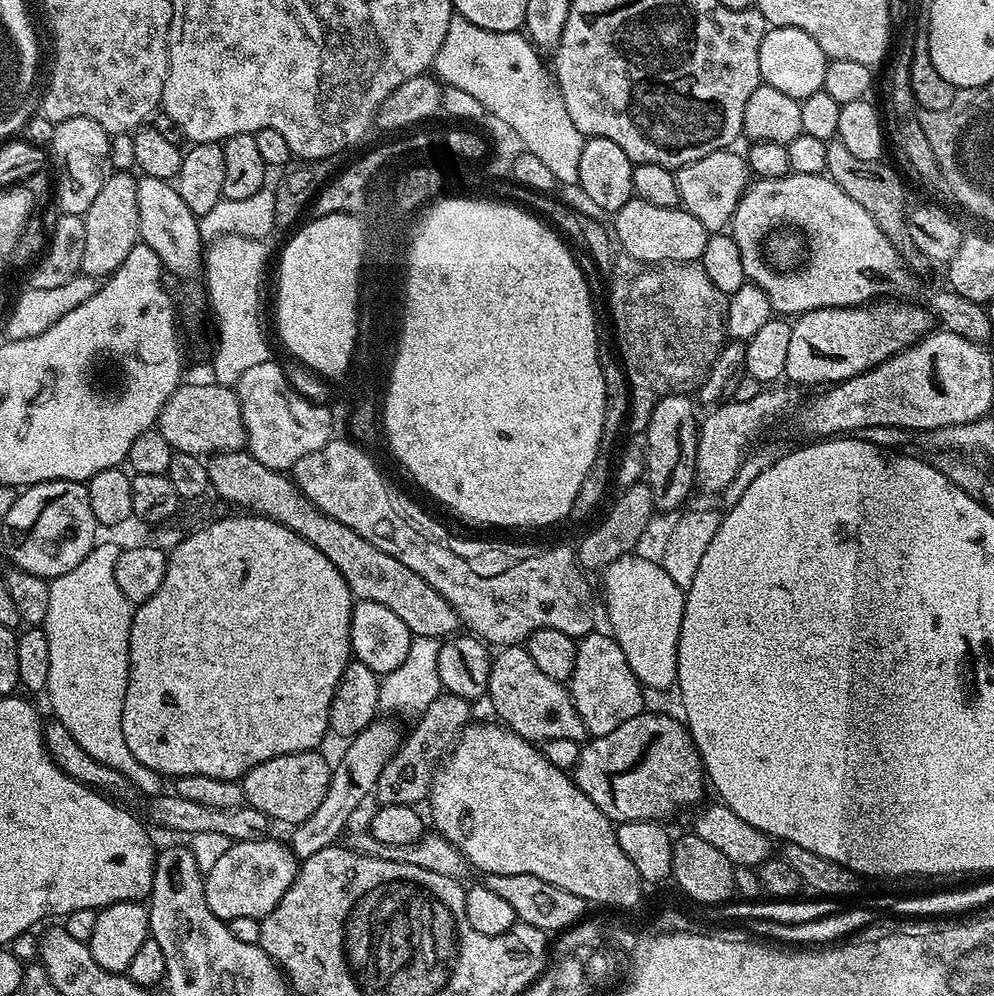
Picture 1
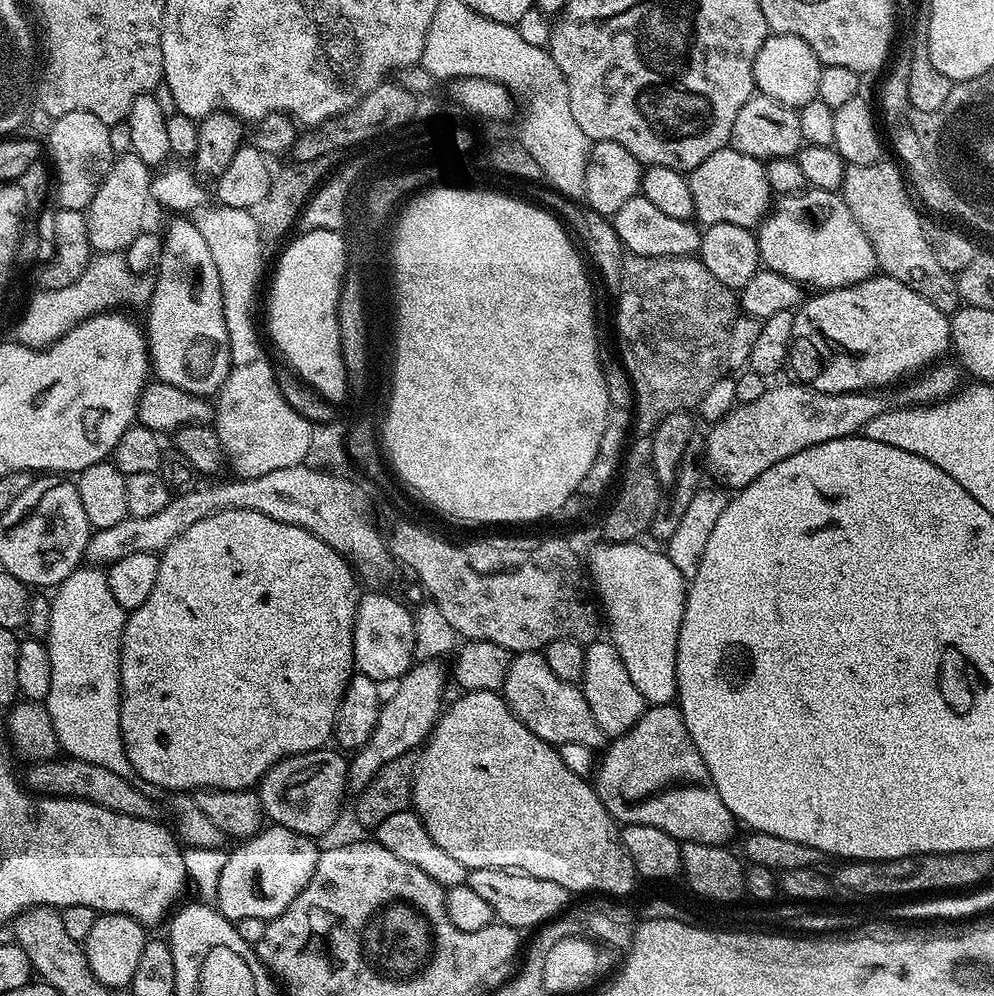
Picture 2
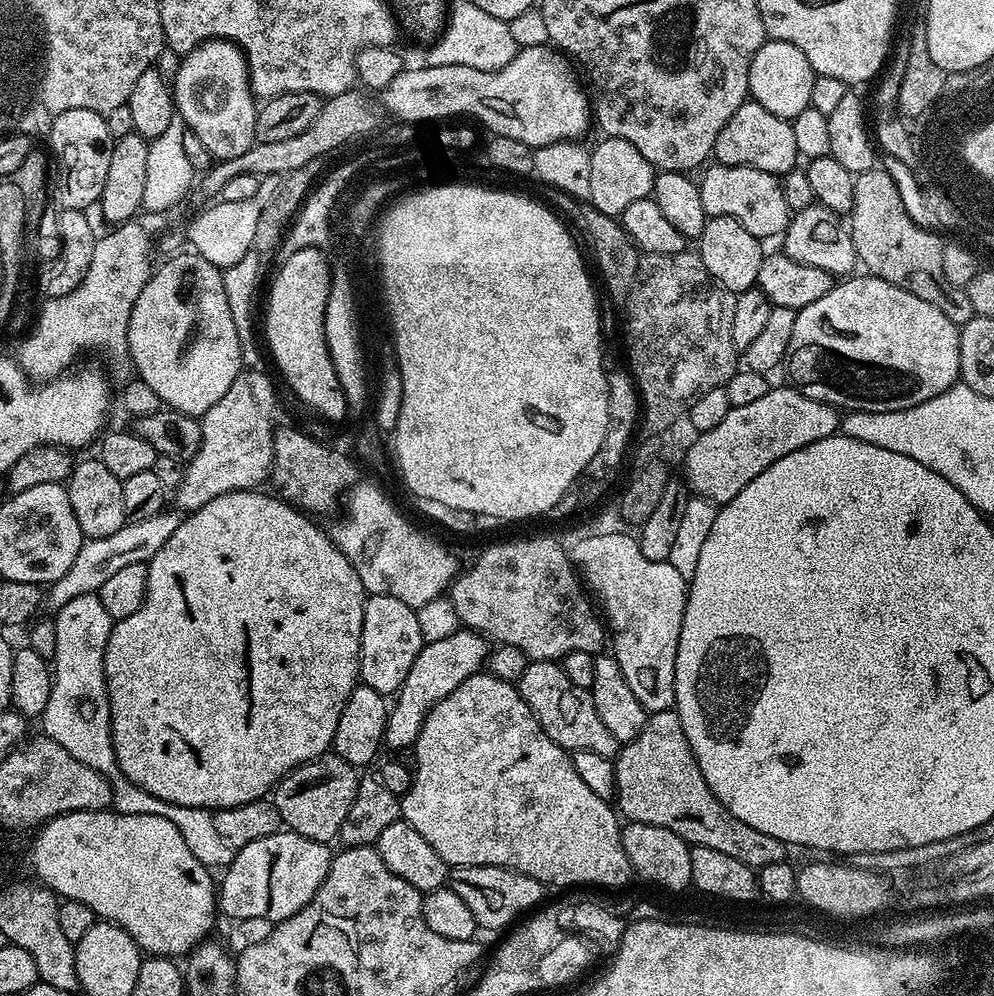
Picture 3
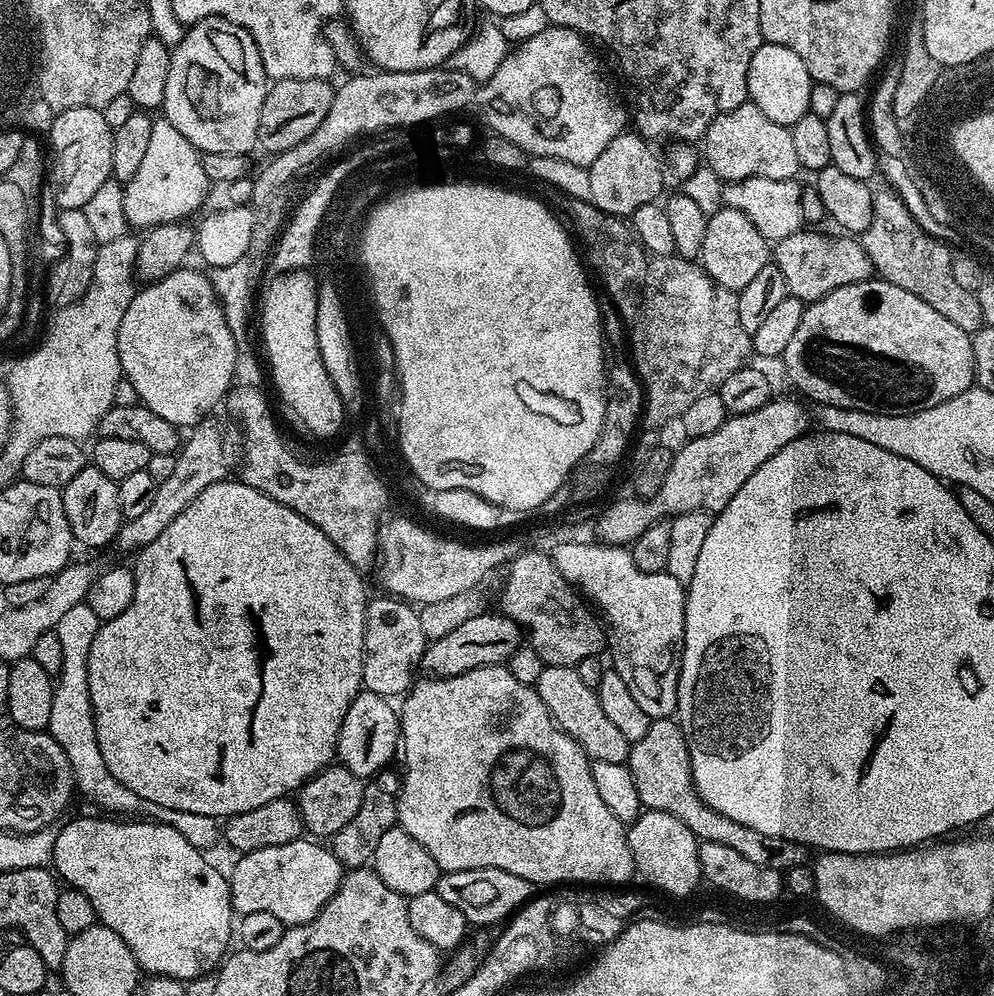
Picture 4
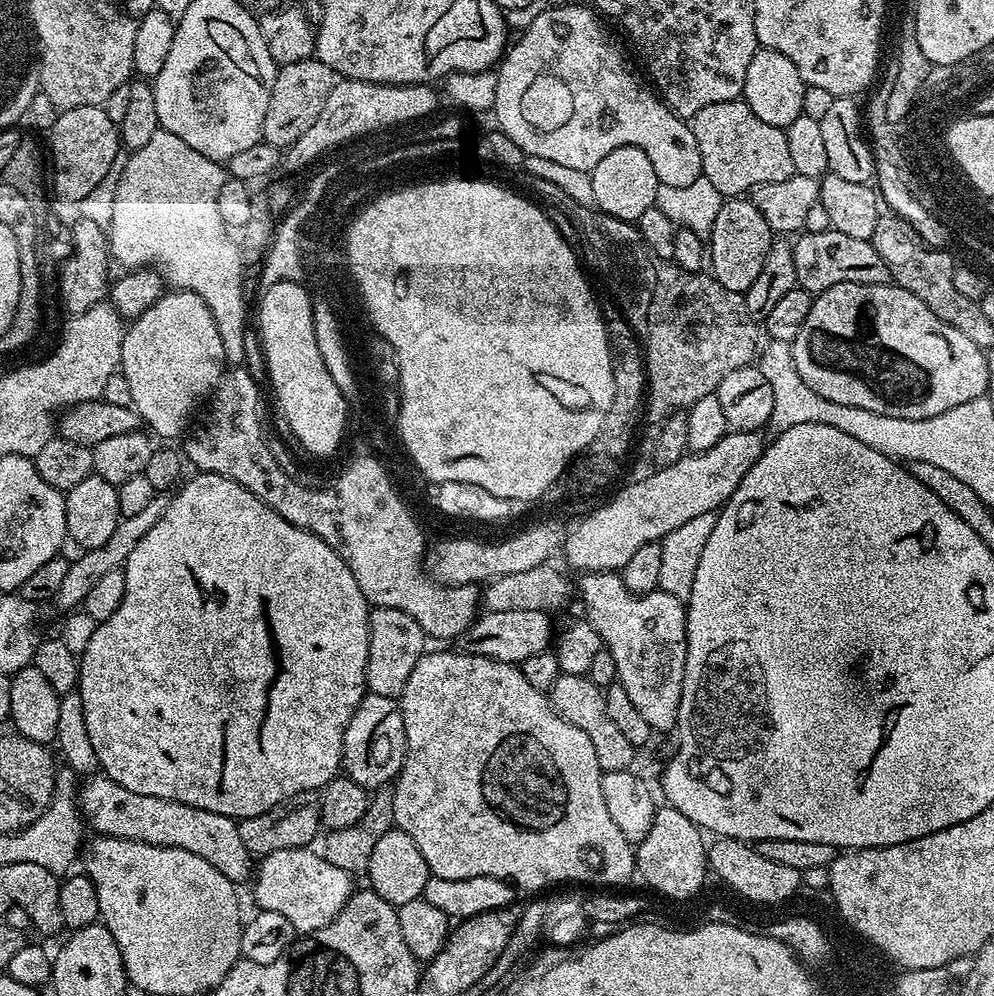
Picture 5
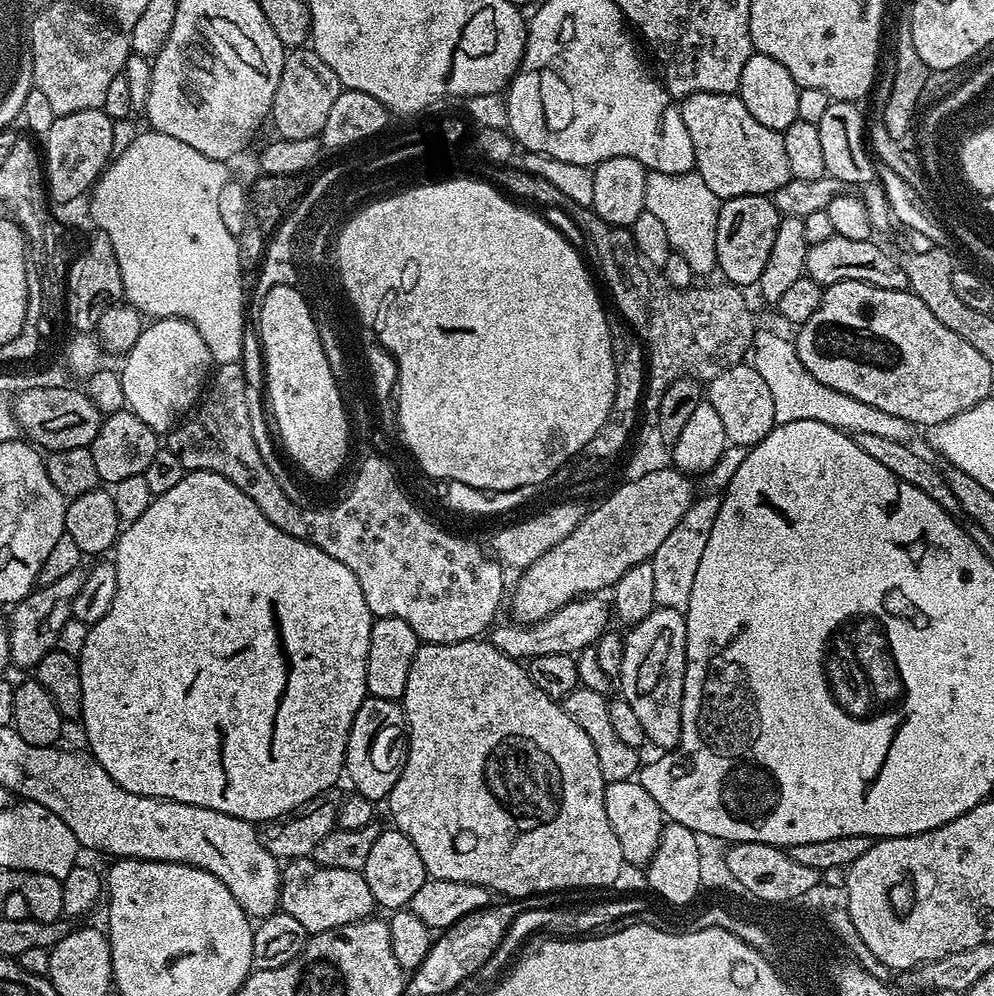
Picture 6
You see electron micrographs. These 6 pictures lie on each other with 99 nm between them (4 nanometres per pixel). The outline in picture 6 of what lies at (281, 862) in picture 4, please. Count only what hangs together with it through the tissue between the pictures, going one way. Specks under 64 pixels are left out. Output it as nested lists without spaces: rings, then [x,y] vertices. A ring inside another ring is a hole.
[[[311,858],[289,860],[283,865],[280,882],[280,908],[298,918],[309,934],[325,932],[350,922],[369,919],[377,907],[363,872],[322,868]]]

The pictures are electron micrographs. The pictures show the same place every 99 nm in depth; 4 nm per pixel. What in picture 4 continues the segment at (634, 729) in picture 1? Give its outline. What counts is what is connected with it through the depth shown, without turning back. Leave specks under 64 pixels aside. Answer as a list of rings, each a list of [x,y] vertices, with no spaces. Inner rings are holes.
[[[665,718],[653,720],[650,730],[636,744],[632,745],[628,755],[628,769],[634,774],[634,787],[638,790],[638,798],[645,809],[653,808],[674,814],[682,826],[693,832],[701,842],[719,842],[721,846],[730,846],[737,854],[742,854],[754,866],[766,866],[770,870],[778,870],[785,874],[792,867],[803,865],[810,855],[805,845],[794,842],[790,838],[778,838],[770,834],[761,834],[758,830],[750,830],[750,826],[742,826],[734,822],[734,818],[726,818],[726,814],[718,814],[698,795],[692,781],[690,754],[686,746],[684,732],[675,719]]]

